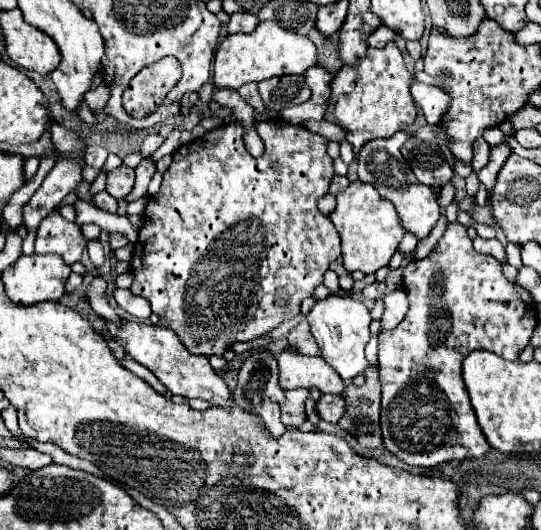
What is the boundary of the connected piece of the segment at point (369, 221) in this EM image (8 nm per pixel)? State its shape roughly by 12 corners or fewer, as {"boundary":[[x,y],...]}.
{"boundary":[[373,185],[337,195],[343,265],[375,273],[405,235]]}

